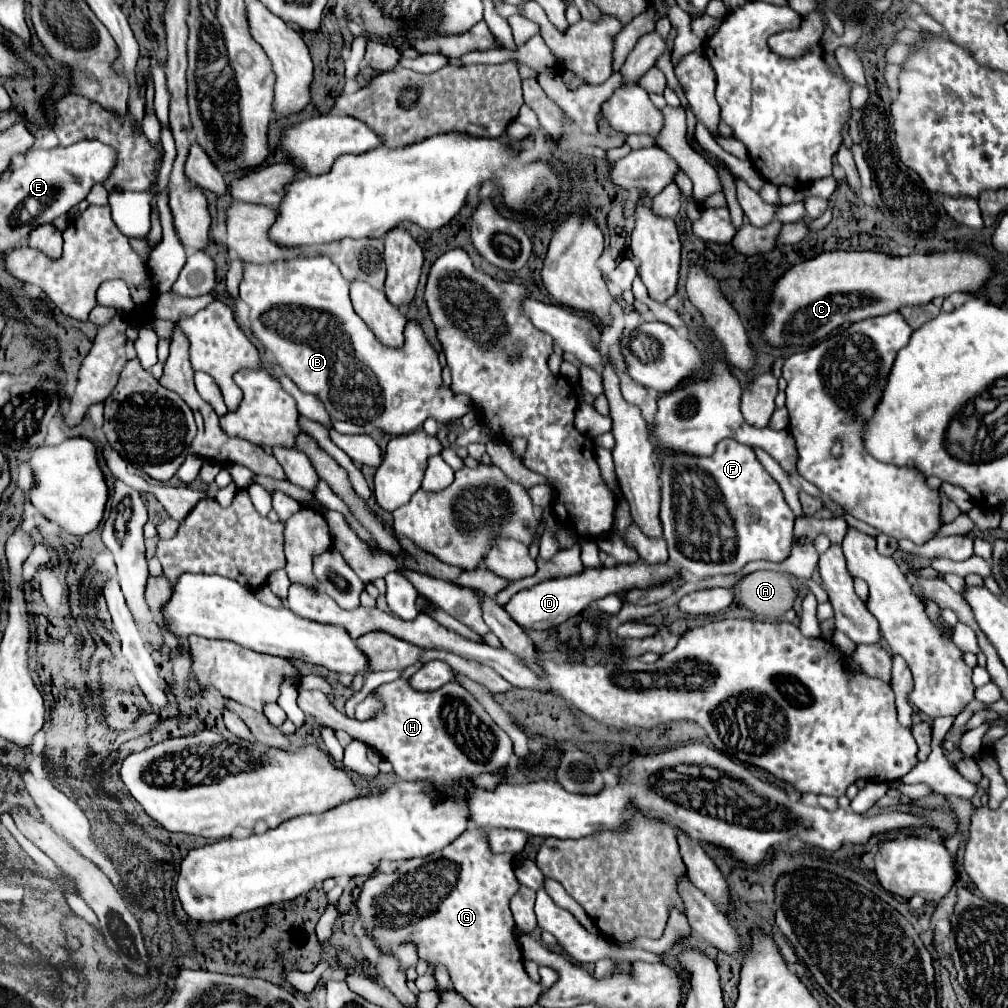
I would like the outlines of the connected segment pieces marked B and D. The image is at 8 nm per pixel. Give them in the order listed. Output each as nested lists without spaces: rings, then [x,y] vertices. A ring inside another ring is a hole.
[[[326,255],[300,257],[292,261],[274,263],[246,263],[240,281],[240,299],[250,305],[250,331],[268,349],[284,373],[298,385],[298,389],[316,395],[328,415],[338,421],[350,421],[354,425],[368,423],[388,435],[404,435],[416,431],[428,417],[438,423],[446,423],[454,417],[462,417],[472,411],[472,399],[468,395],[452,393],[442,385],[442,365],[438,353],[426,337],[420,321],[408,321],[404,327],[404,345],[392,349],[380,345],[374,333],[354,313],[348,297],[348,281]]]
[[[644,561],[632,563],[632,565],[614,565],[614,567],[602,567],[602,569],[584,569],[578,575],[570,577],[554,577],[548,581],[542,581],[530,589],[522,589],[504,605],[504,611],[524,629],[552,629],[566,621],[572,615],[578,615],[584,611],[592,601],[608,595],[608,593],[620,593],[630,591],[634,587],[650,587],[660,581],[674,579],[678,569],[668,567],[664,563],[660,565],[648,565]]]

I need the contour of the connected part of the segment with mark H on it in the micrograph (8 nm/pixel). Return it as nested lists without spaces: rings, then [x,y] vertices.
[[[396,679],[392,683],[380,685],[378,689],[374,689],[374,693],[376,697],[380,693],[378,699],[382,701],[382,707],[368,721],[346,721],[346,717],[330,705],[322,691],[300,691],[298,705],[306,715],[316,717],[320,723],[330,725],[332,729],[342,729],[350,733],[354,739],[360,739],[362,743],[378,751],[382,759],[392,763],[392,771],[400,781],[430,781],[438,785],[456,785],[460,781],[470,781],[482,773],[500,775],[514,755],[510,737],[490,719],[490,715],[474,699],[474,695],[456,681],[450,681],[436,691],[424,693],[408,687],[406,679]]]

